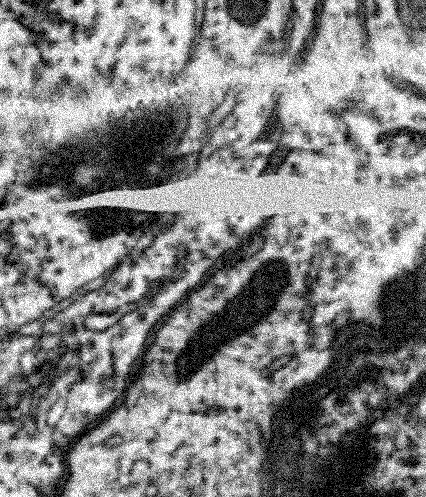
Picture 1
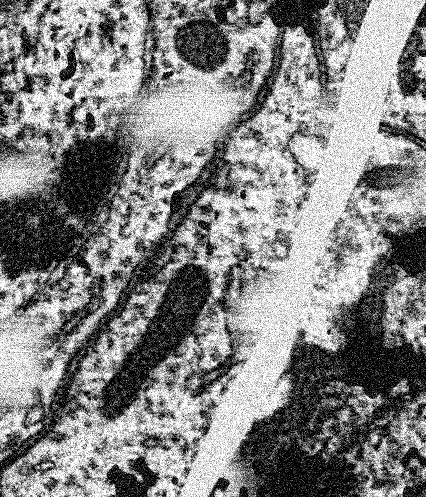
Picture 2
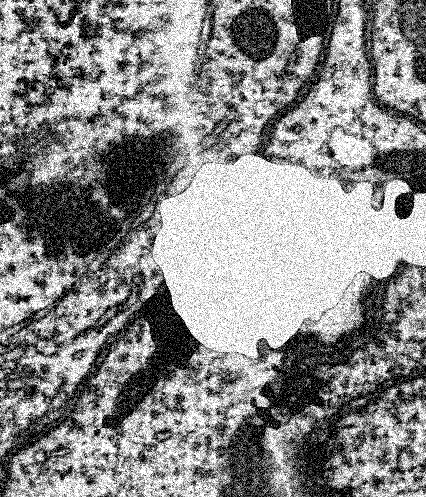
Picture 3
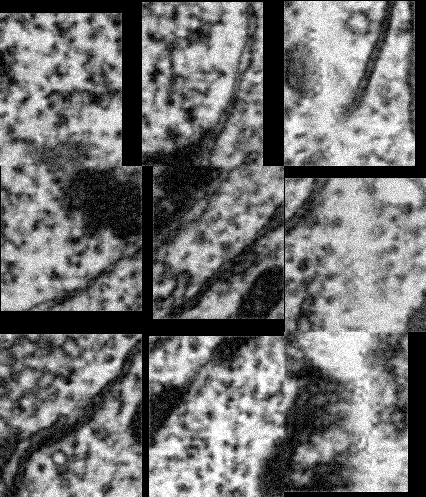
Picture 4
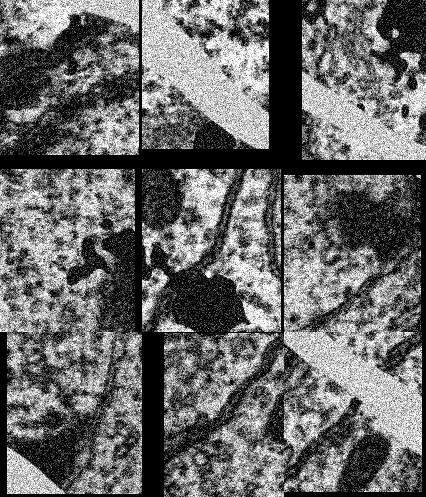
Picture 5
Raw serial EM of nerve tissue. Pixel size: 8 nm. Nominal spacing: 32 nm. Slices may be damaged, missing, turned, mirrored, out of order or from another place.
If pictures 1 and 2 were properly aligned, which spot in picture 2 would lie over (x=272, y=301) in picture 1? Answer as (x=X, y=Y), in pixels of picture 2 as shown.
(x=194, y=313)

